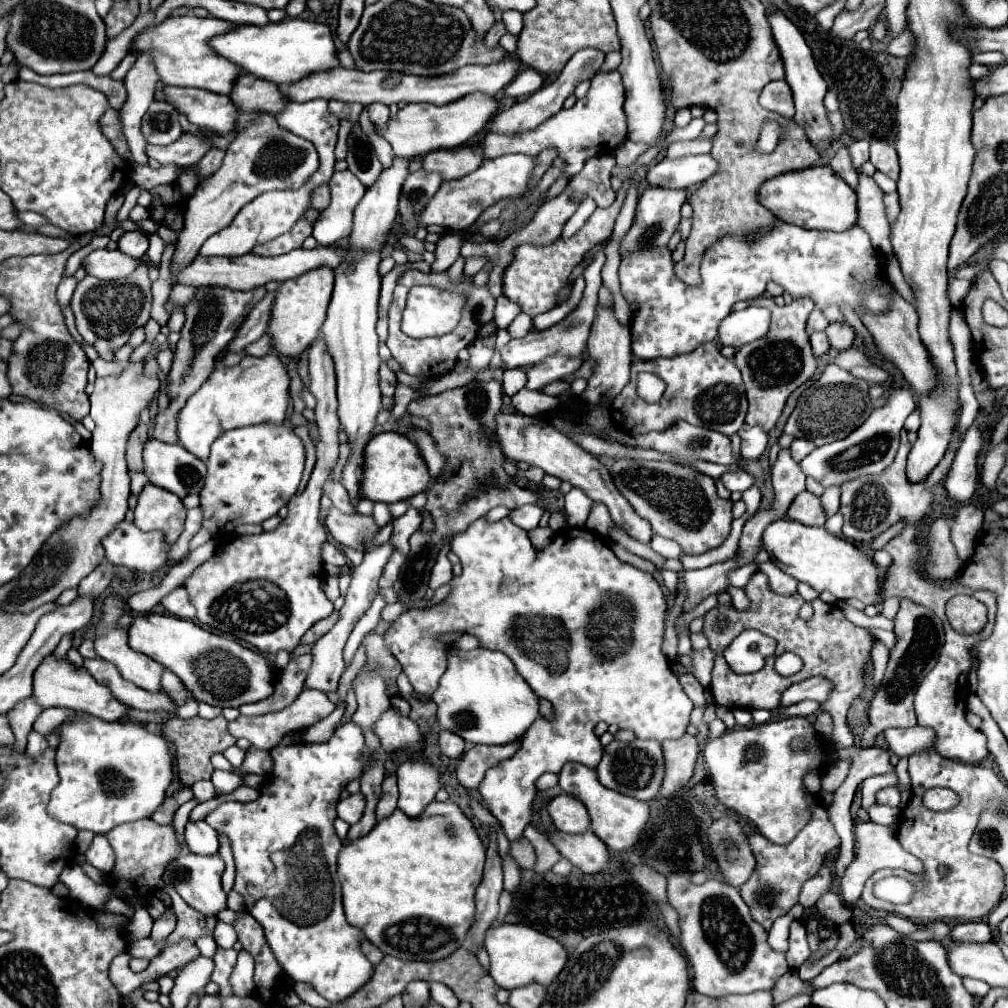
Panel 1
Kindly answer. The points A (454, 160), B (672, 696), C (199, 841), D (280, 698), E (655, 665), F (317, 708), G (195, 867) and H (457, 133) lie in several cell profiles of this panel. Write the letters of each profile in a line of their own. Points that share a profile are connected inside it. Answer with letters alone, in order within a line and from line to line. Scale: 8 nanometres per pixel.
A
B E
C
D
F
G
H

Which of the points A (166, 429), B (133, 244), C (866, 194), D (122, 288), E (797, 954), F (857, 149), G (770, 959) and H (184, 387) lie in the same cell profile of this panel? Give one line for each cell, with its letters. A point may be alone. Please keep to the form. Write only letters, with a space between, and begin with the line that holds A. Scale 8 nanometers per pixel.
A H
B
C
D
E
F
G

